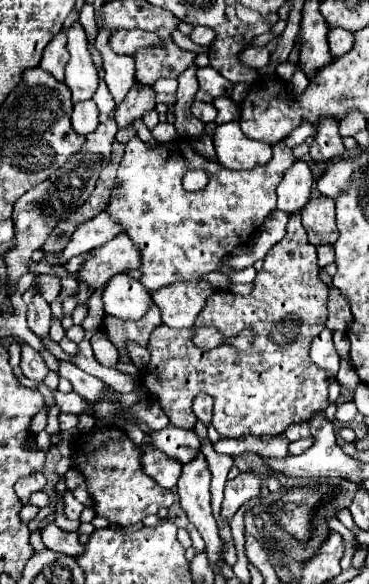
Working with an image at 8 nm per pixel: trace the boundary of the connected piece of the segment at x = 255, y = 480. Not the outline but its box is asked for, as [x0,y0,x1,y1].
[221,471,261,523]

